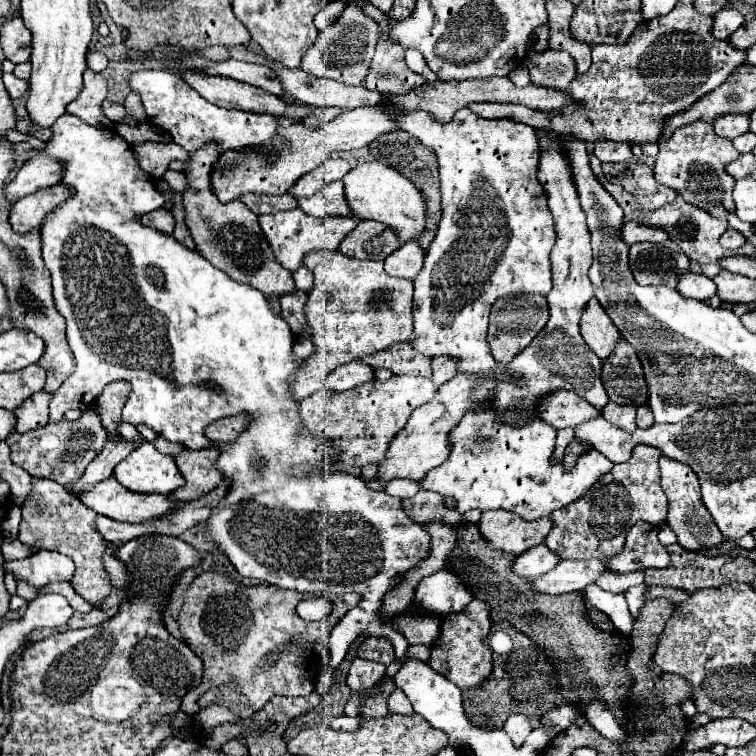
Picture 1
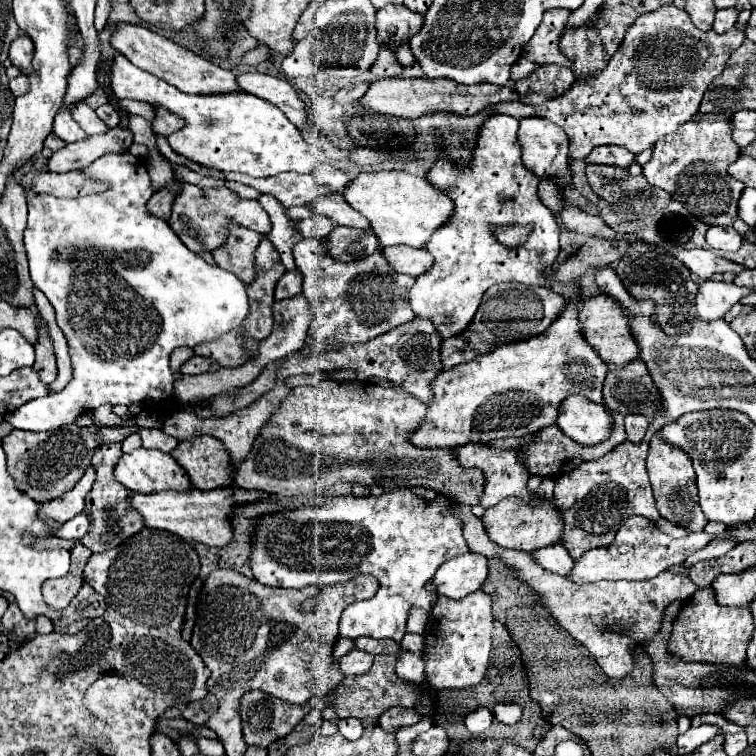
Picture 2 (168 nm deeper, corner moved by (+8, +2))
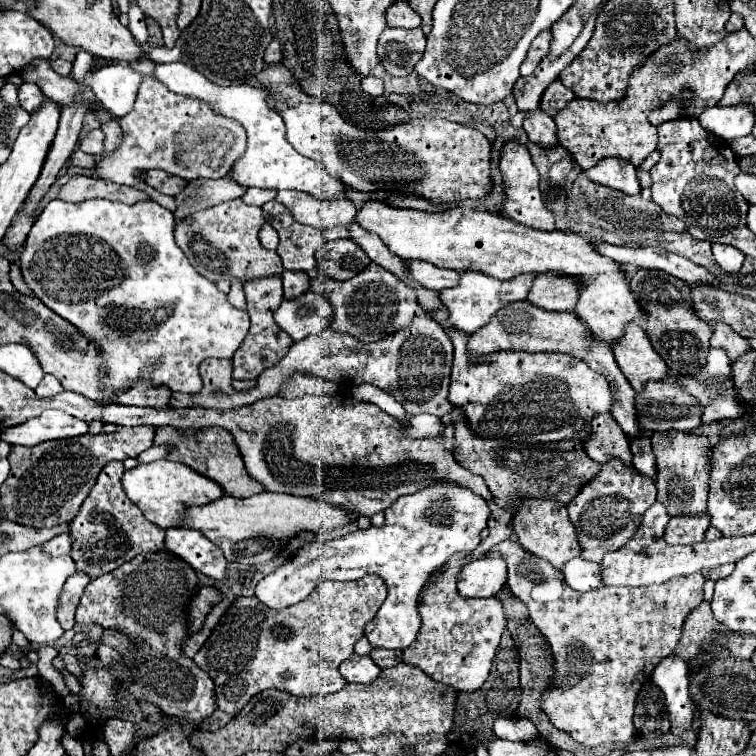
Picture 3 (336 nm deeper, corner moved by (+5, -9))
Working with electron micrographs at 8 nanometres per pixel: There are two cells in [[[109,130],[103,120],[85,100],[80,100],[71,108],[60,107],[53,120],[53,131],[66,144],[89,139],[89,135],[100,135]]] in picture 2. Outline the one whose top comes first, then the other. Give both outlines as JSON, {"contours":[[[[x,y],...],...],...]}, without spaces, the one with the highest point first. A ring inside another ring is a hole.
{"contours":[[[[80,100],[77,104],[71,105],[69,111],[72,118],[74,118],[74,120],[78,122],[78,125],[83,128],[83,131],[89,135],[100,135],[109,130],[106,123],[98,118],[94,109],[90,108],[85,100]]],[[[60,107],[54,117],[53,131],[67,145],[89,139],[89,134],[72,118],[69,109],[63,107]]]]}

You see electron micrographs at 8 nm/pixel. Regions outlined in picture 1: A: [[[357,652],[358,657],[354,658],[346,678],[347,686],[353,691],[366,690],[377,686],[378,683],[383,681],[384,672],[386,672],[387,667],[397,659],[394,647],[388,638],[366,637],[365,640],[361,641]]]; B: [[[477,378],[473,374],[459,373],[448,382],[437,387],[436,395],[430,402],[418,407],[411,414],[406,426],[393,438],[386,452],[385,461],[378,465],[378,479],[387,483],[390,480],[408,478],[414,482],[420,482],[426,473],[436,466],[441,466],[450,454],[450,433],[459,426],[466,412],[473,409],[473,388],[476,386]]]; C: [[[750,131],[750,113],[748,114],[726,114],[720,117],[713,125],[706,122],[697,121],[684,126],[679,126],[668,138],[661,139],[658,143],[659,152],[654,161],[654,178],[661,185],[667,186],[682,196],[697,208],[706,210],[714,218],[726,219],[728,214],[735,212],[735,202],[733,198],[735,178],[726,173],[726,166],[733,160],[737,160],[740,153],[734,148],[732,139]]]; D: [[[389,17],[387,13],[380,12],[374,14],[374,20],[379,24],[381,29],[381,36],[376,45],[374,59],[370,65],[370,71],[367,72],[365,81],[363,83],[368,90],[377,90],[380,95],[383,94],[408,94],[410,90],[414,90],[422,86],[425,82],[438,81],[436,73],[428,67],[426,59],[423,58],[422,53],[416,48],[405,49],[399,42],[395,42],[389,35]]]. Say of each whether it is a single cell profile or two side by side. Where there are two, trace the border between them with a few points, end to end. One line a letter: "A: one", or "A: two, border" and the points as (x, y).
A: two, border (358, 657), (380, 661), (387, 666)
B: one
C: two, border (713, 125), (712, 127), (722, 137), (728, 137), (731, 140)
D: two, border (405, 49), (405, 62), (426, 81)

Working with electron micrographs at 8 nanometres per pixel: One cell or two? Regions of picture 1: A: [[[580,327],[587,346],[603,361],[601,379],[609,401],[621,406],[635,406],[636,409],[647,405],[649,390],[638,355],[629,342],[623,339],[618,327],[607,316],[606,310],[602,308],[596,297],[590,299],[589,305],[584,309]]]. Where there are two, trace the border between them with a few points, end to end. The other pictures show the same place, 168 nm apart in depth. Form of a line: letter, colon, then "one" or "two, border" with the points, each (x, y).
A: two, border (622, 339), (614, 350), (603, 361)

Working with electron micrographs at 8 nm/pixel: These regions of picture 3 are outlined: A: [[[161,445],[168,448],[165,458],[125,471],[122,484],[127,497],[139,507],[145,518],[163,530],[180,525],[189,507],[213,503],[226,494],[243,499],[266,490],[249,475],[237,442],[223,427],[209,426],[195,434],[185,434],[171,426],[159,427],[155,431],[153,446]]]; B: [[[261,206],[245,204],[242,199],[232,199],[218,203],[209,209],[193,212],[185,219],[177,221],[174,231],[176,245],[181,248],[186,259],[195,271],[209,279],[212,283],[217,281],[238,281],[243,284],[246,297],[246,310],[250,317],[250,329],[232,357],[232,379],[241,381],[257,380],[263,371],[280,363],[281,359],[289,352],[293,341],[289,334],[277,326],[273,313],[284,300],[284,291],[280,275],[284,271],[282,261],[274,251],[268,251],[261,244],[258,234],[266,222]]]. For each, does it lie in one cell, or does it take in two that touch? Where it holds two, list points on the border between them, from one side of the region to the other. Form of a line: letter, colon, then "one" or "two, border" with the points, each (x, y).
A: two, border (163, 458), (184, 462), (194, 470), (214, 480), (225, 494)
B: two, border (279, 275), (273, 274), (271, 276), (254, 278), (243, 284)

